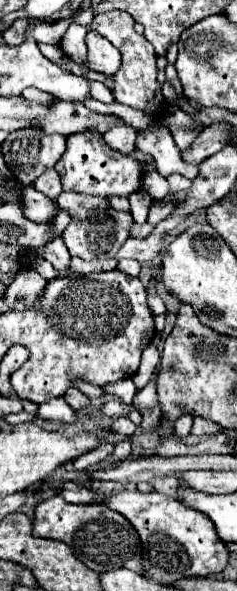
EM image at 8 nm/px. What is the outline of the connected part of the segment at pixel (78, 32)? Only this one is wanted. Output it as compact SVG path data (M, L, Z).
M71 24L69 30L65 32L63 40L61 40L61 50L65 52L65 56L69 56L69 58L71 58L73 62L77 62L79 66L83 66L83 70L87 70L87 66L85 66L85 58L87 58L85 36L87 36L85 26Z

